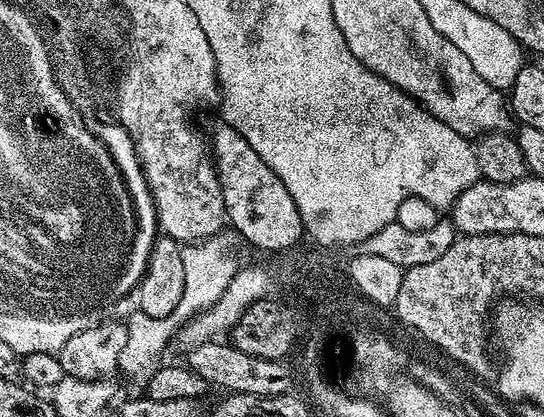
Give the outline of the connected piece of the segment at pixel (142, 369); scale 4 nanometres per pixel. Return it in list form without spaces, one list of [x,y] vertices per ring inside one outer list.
[[[188,243],[180,250],[182,255],[182,267],[186,270],[186,283],[182,287],[182,299],[178,299],[178,307],[165,317],[155,317],[154,315],[142,315],[136,313],[129,323],[126,331],[126,343],[120,352],[119,372],[128,376],[128,381],[132,385],[147,386],[150,375],[161,364],[160,356],[164,353],[164,344],[171,342],[175,338],[177,329],[191,317],[209,309],[230,287],[234,279],[238,262],[232,257],[224,257],[224,249],[220,245],[212,246],[212,243]]]

